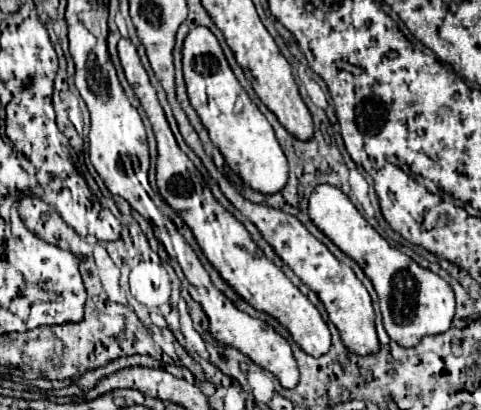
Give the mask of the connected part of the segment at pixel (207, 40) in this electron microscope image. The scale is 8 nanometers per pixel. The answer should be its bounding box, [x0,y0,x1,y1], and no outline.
[182,26,288,194]

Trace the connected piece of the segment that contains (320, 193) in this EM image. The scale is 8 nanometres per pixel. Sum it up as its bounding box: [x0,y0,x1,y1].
[308,184,454,348]

